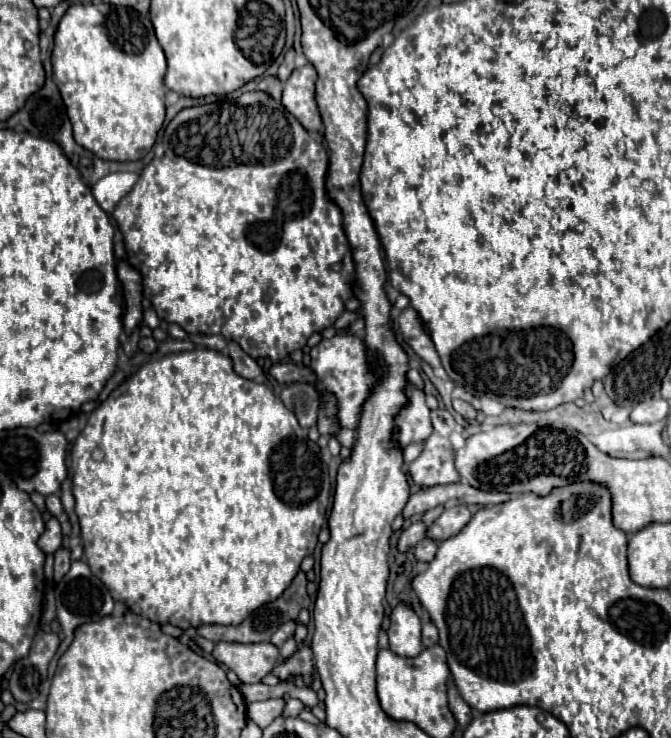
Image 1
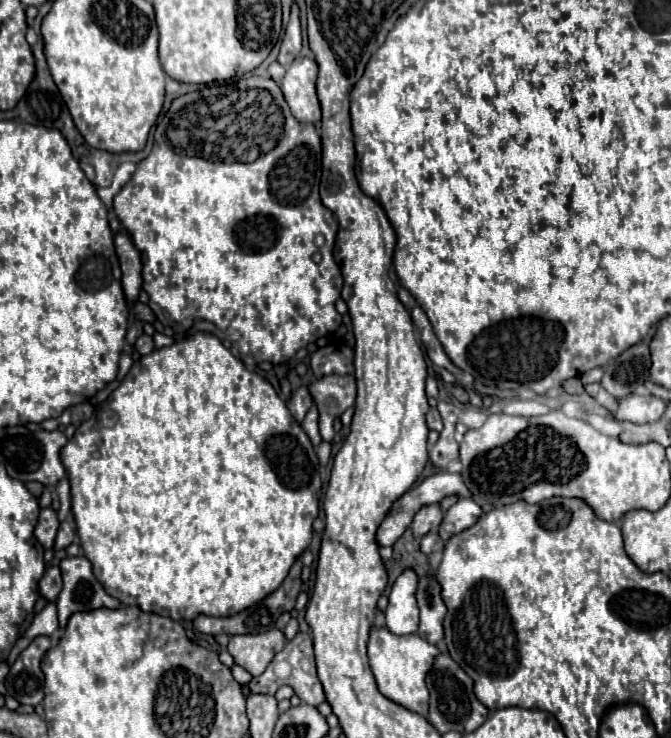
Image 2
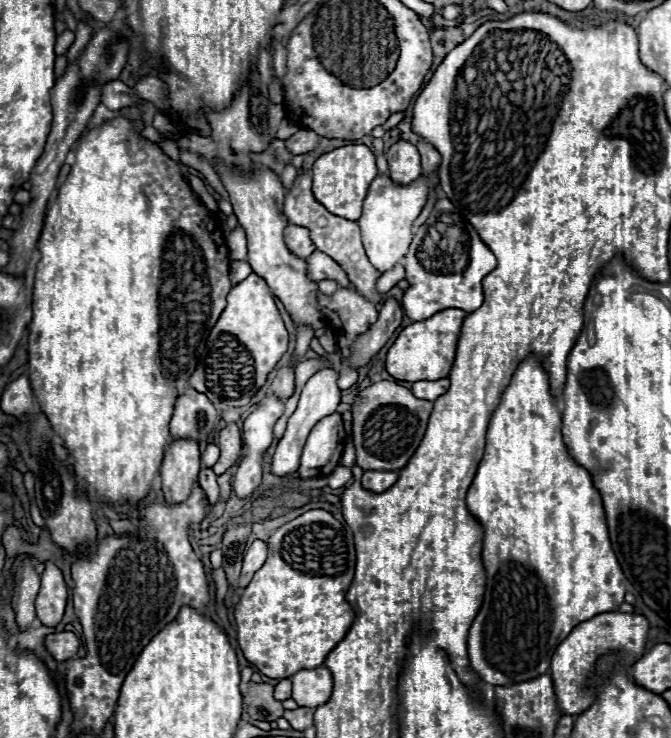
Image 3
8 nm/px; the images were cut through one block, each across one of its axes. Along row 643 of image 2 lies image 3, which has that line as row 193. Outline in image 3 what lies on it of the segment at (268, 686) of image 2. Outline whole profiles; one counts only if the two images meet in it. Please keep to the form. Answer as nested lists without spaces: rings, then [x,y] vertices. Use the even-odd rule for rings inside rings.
[[[300,174],[292,186],[290,192],[286,192],[286,200],[284,200],[284,214],[288,216],[290,224],[298,224],[298,226],[306,226],[310,230],[312,242],[316,244],[318,250],[322,250],[324,254],[328,254],[330,258],[334,258],[344,272],[348,274],[350,282],[356,286],[356,290],[360,294],[364,294],[366,298],[370,298],[372,302],[380,302],[382,294],[374,292],[374,282],[378,280],[380,272],[368,262],[368,256],[362,248],[362,238],[360,238],[360,228],[356,222],[352,220],[344,220],[340,216],[330,214],[320,202],[316,202],[316,198],[312,196],[310,190],[312,178],[308,174]]]

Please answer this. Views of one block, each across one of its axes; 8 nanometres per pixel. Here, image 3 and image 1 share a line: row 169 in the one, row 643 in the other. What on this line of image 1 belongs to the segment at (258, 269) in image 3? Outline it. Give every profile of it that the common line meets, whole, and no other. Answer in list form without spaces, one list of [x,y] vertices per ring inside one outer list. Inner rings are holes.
[[[216,642],[212,656],[216,662],[224,664],[244,684],[260,682],[278,662],[278,648],[268,642],[260,644],[230,644],[230,642]]]

